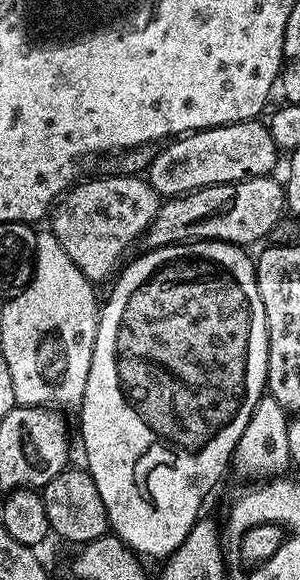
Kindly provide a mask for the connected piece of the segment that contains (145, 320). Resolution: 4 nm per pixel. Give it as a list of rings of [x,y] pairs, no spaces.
[[[207,240],[206,242],[177,242],[174,246],[154,246],[144,251],[133,263],[130,261],[116,275],[112,283],[113,291],[109,294],[109,299],[104,299],[103,305],[99,310],[97,319],[97,335],[93,345],[93,356],[91,358],[91,372],[88,373],[87,388],[85,396],[79,403],[81,410],[81,442],[85,445],[85,462],[90,476],[95,480],[95,488],[99,488],[99,496],[103,496],[103,508],[107,508],[109,517],[109,528],[118,538],[122,538],[136,554],[149,558],[161,558],[165,560],[174,554],[181,544],[187,540],[188,533],[202,517],[201,505],[205,502],[205,497],[217,486],[217,481],[225,474],[225,469],[230,469],[233,461],[233,453],[239,444],[239,436],[243,436],[243,428],[247,428],[247,420],[251,420],[251,412],[255,412],[255,404],[259,404],[261,395],[267,390],[267,360],[269,359],[269,337],[267,336],[267,312],[263,312],[263,300],[259,298],[259,284],[257,283],[257,268],[254,259],[249,258],[250,251],[243,246],[236,246],[230,242],[216,242]]]

